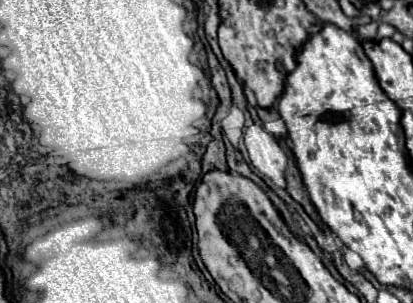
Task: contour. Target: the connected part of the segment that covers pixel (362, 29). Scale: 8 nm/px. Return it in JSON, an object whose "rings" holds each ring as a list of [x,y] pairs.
{"rings":[[[371,21],[371,23],[367,23],[367,25],[359,25],[359,27],[357,27],[357,39],[359,39],[359,41],[375,39],[375,35],[377,35],[377,27],[379,27],[377,21]]]}

